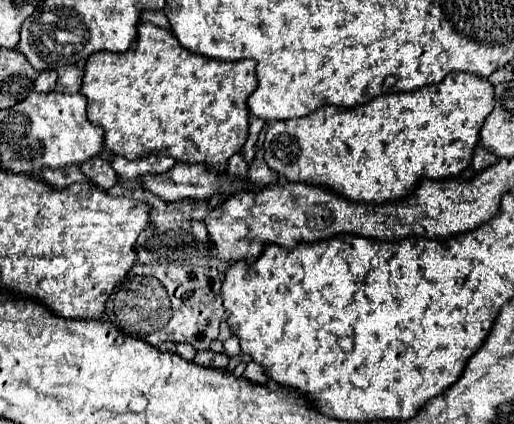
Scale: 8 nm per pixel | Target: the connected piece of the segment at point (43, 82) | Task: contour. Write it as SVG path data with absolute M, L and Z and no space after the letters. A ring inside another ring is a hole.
M41 71L39 77L35 79L35 91L49 93L55 89L55 83L57 83L57 71Z

